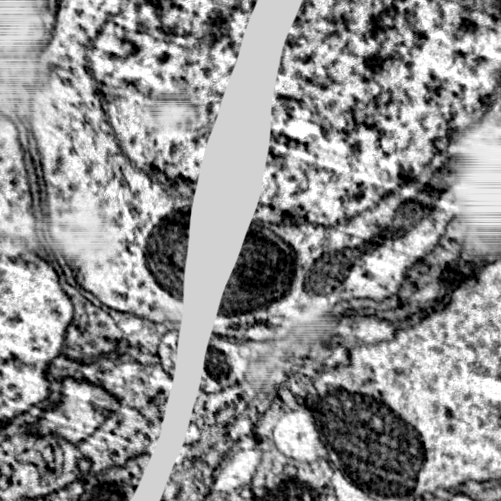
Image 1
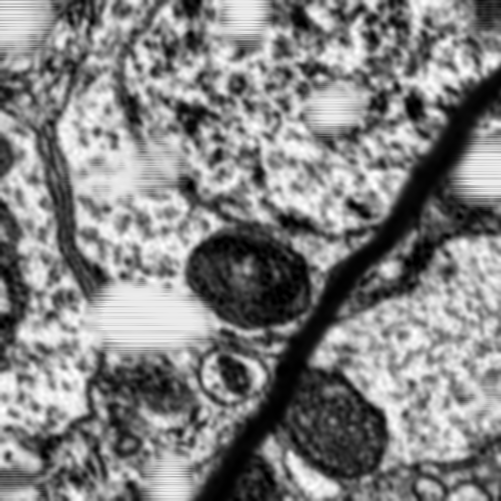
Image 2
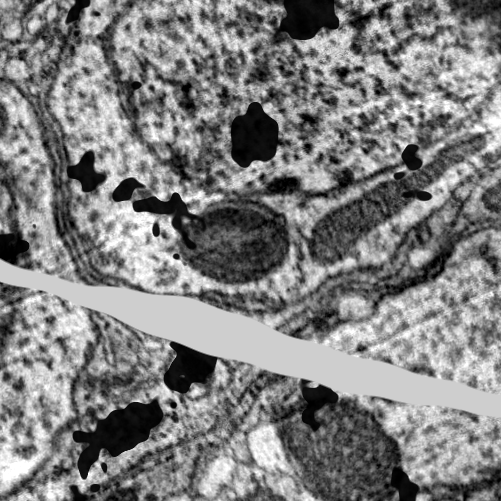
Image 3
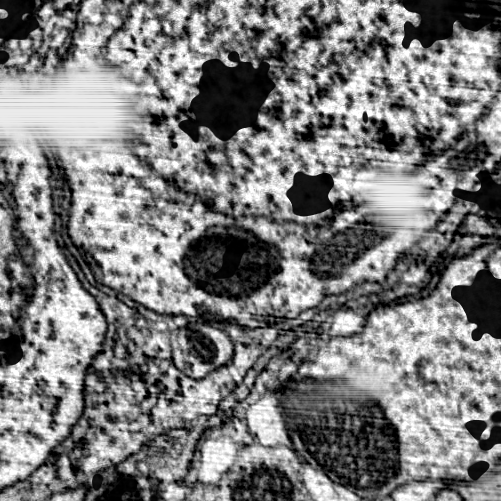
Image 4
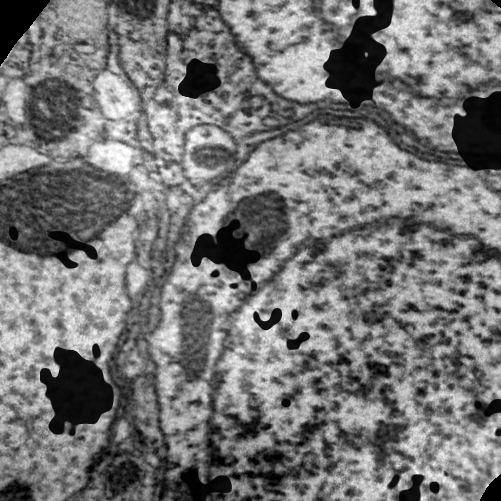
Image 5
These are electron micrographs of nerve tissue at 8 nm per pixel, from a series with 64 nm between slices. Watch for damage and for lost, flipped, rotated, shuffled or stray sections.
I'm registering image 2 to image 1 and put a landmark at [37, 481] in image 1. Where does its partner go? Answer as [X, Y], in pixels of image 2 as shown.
[77, 500]

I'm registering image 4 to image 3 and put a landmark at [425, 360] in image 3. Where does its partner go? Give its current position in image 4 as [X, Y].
[421, 375]

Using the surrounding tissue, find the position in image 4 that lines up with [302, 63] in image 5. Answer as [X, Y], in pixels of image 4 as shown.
[71, 326]

